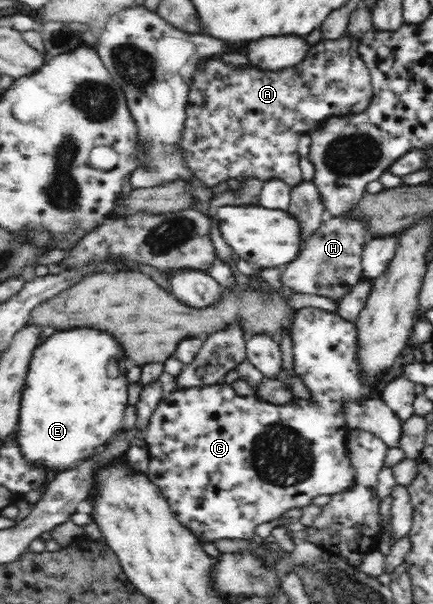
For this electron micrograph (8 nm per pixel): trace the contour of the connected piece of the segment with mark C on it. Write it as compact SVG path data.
M304 307L296 309L290 316L291 338L293 339L294 370L301 381L309 389L309 398L295 397L285 404L273 404L261 401L255 395L238 395L236 390L229 383L213 383L209 386L197 386L181 391L165 393L161 402L156 406L155 412L150 416L145 429L140 437L144 440L149 453L149 464L146 476L157 485L161 493L167 498L170 509L175 518L182 524L189 527L203 544L213 544L223 538L235 538L235 540L251 540L255 535L255 528L264 522L269 522L273 518L281 518L285 512L292 508L303 508L312 504L313 499L321 494L339 494L357 484L357 471L353 467L351 459L346 454L344 448L345 439L348 435L347 421L345 421L345 410L349 402L364 401L371 398L374 387L365 381L364 370L360 361L360 342L357 339L356 321L341 317L337 312L325 311L314 307Z

